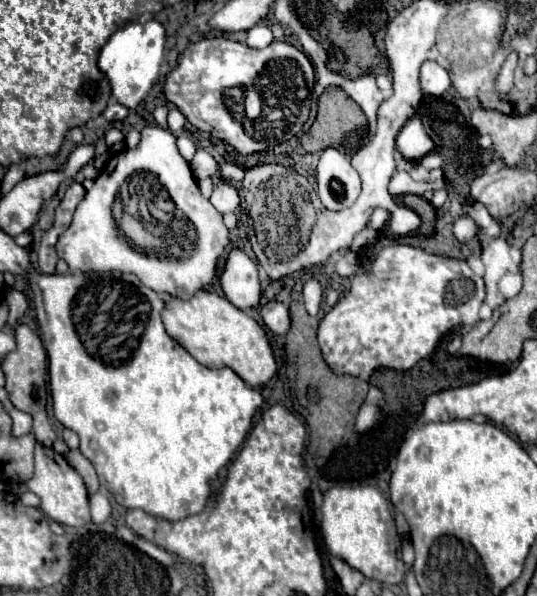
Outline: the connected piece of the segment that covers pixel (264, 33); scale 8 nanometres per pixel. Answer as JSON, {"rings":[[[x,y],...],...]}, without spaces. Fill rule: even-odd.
{"rings":[[[260,23],[260,25],[254,25],[254,27],[248,31],[248,41],[246,41],[246,45],[248,45],[248,47],[262,49],[262,47],[268,47],[272,41],[274,41],[274,37],[272,37],[270,27],[264,25],[264,23]]]}

